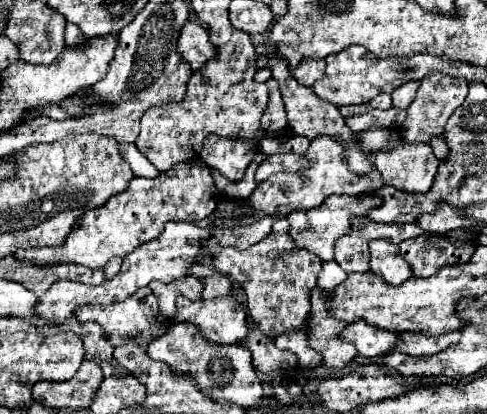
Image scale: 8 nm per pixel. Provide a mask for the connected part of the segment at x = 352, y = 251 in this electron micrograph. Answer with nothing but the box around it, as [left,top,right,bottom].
[335,217,423,271]

